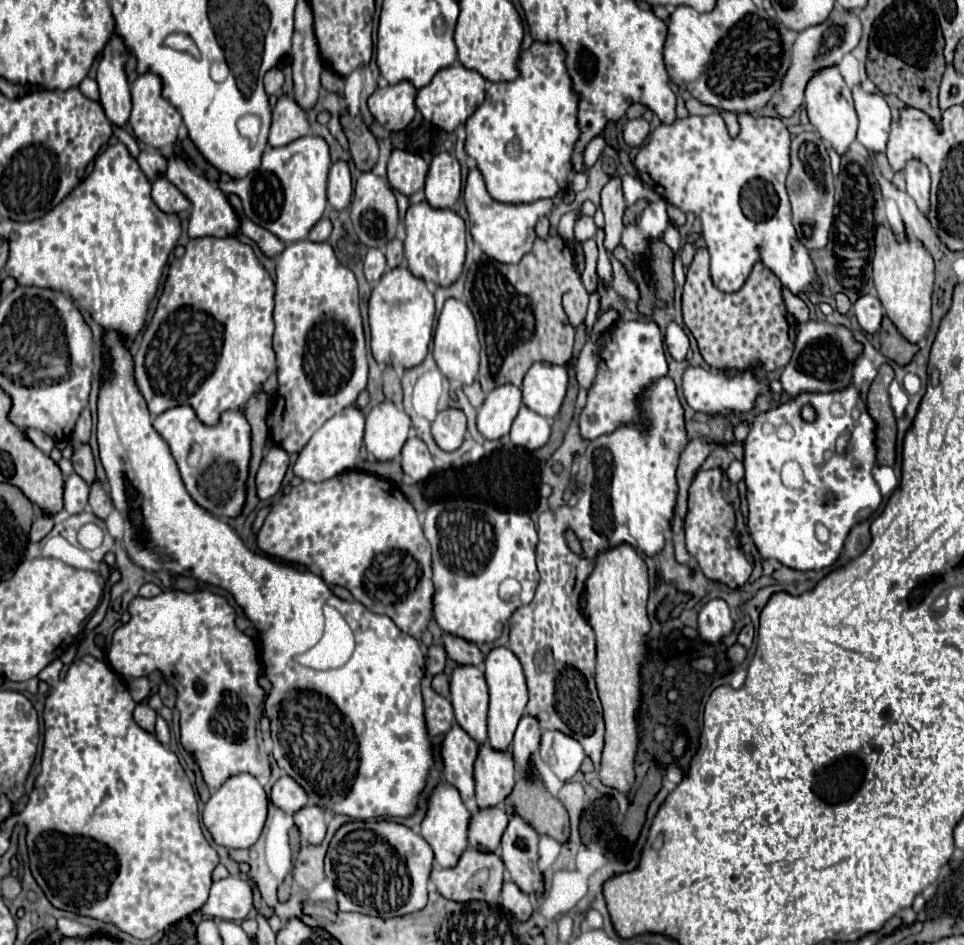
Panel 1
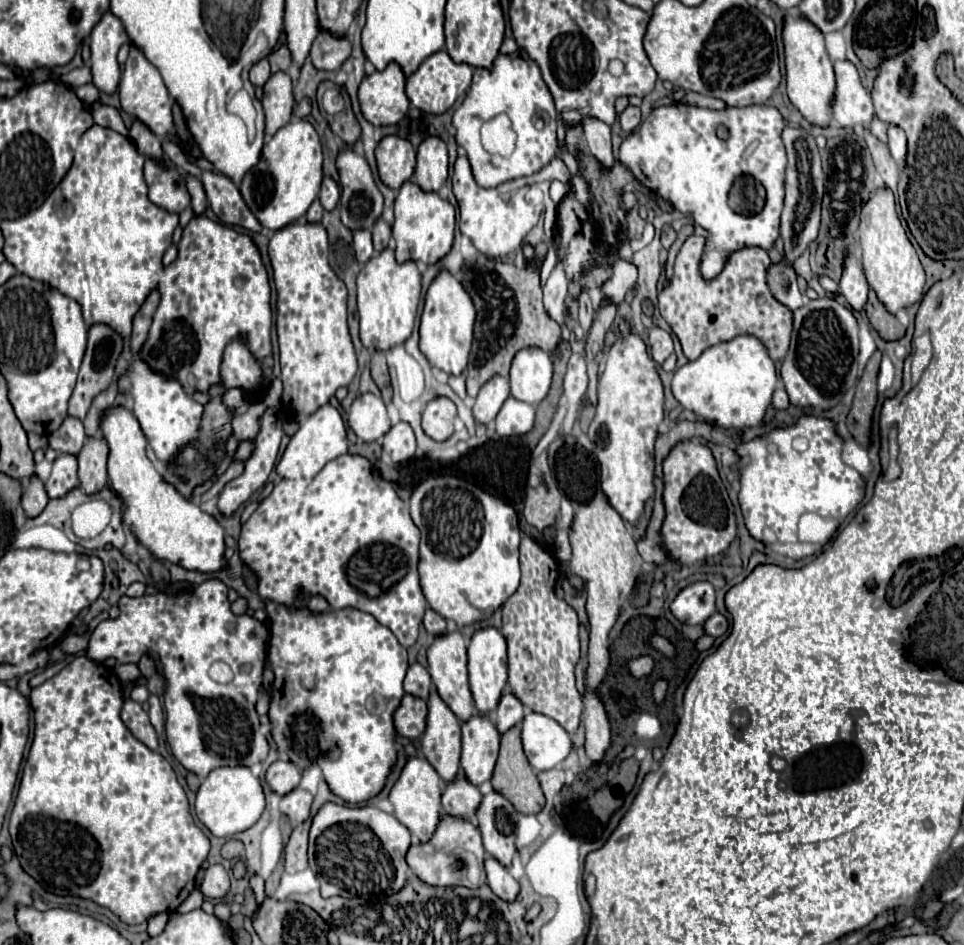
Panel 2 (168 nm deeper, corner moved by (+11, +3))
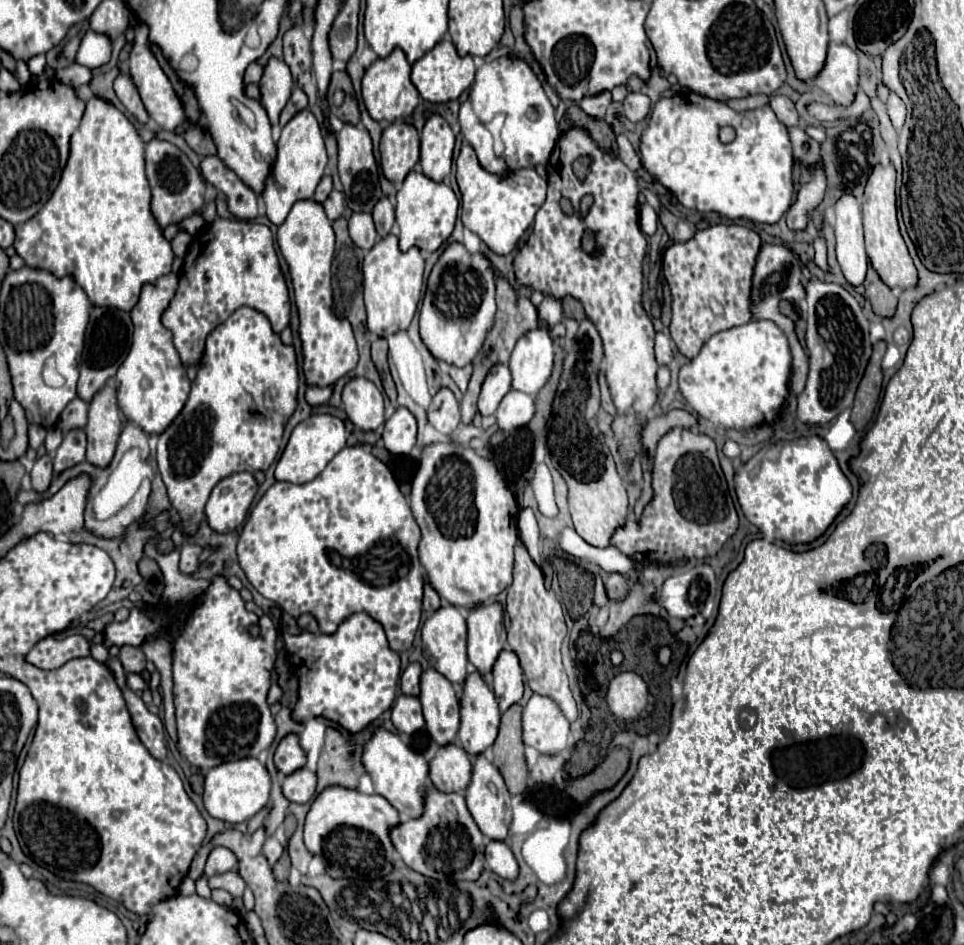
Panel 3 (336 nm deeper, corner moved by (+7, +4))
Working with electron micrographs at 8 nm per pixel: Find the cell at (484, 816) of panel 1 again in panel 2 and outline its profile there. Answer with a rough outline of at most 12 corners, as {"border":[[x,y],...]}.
{"border":[[464,775],[446,783],[442,813],[474,821],[482,803],[478,787]]}

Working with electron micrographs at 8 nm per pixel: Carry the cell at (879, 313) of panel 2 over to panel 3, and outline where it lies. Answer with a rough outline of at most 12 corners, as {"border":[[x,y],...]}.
{"border":[[868,264],[864,294],[872,310],[892,316],[896,310],[894,292]]}

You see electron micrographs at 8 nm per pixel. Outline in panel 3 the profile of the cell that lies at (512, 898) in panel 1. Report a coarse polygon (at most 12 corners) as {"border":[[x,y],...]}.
{"border":[[504,840],[486,844],[486,864],[506,880],[518,862]]}

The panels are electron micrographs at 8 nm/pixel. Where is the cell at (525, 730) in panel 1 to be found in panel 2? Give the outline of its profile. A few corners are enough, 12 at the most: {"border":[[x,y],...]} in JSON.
{"border":[[504,693],[494,721],[500,733],[518,725],[524,717],[522,703]]}

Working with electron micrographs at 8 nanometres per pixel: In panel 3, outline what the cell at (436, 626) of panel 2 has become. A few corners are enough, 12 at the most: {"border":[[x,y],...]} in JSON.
{"border":[[424,584],[424,610],[434,612],[442,600],[438,592]]}

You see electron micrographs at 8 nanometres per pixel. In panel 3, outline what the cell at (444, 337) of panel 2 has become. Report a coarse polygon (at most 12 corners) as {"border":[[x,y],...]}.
{"border":[[452,242],[434,264],[420,336],[466,366],[494,324],[490,260]]}

